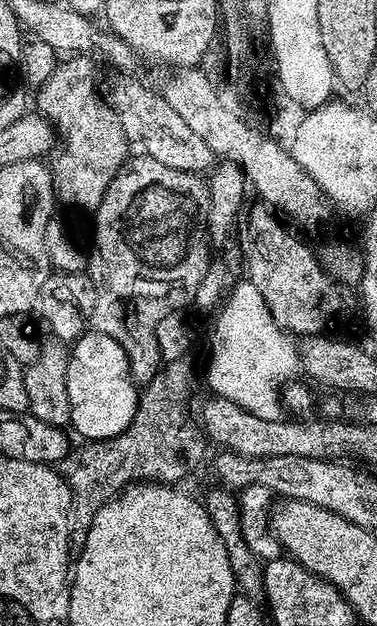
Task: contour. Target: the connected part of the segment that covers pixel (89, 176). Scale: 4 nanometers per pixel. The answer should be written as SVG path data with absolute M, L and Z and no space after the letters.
M72 55L61 60L56 66L54 75L50 75L50 79L34 97L34 105L37 105L35 108L39 115L44 117L58 134L60 154L50 161L52 188L56 190L55 200L60 205L77 205L78 208L88 211L95 211L99 207L110 183L126 165L126 157L124 161L126 140L121 132L120 121L107 100L101 94L100 97L96 94L96 81L92 78L96 69L92 66L92 61L93 58L88 55Z

